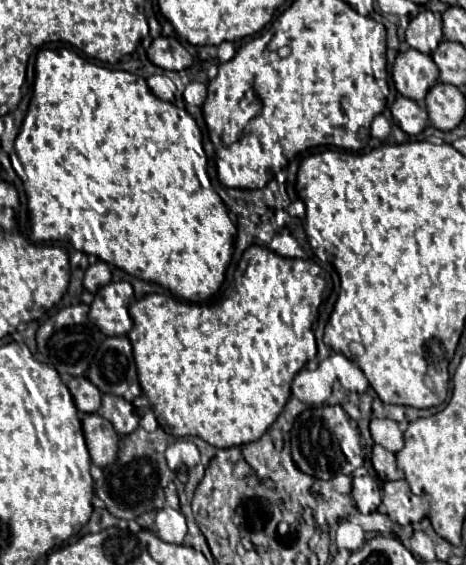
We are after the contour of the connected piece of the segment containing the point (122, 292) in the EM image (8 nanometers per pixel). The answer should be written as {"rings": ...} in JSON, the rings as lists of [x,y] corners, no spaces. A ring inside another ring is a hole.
{"rings":[[[113,281],[97,291],[89,319],[105,333],[105,335],[125,335],[131,331],[133,321],[129,317],[129,297],[133,295],[133,287],[127,281]]]}

